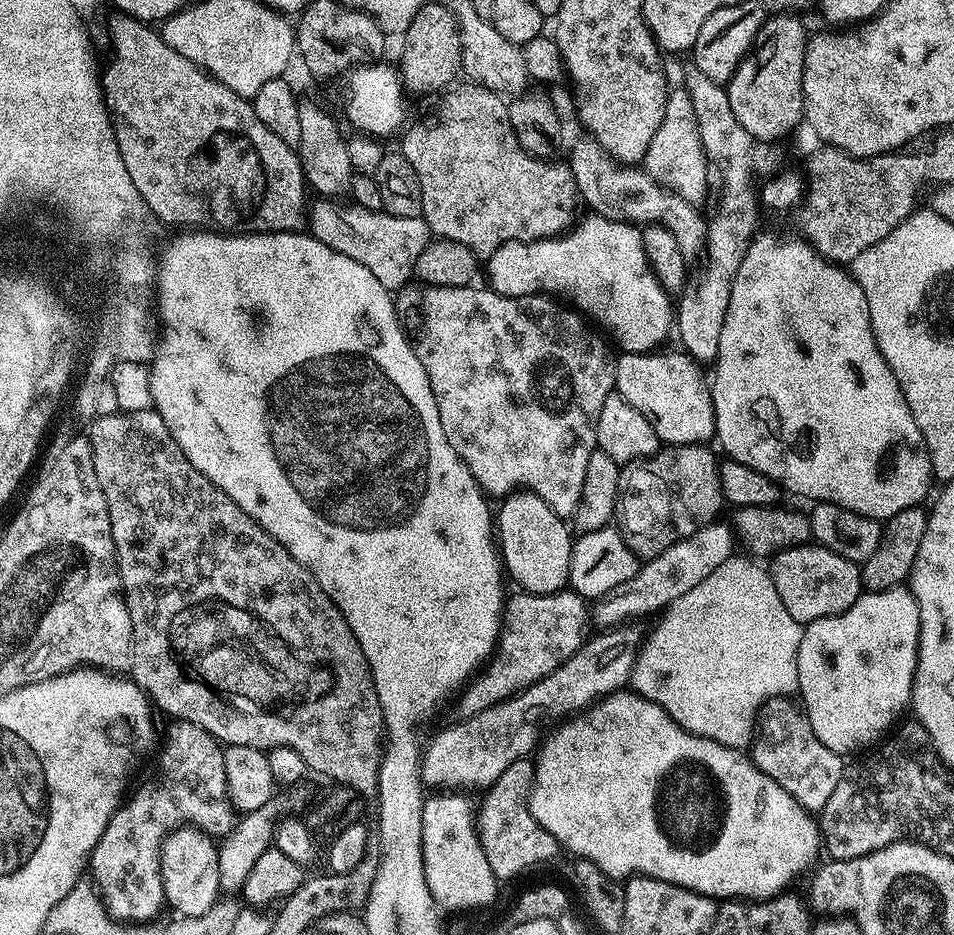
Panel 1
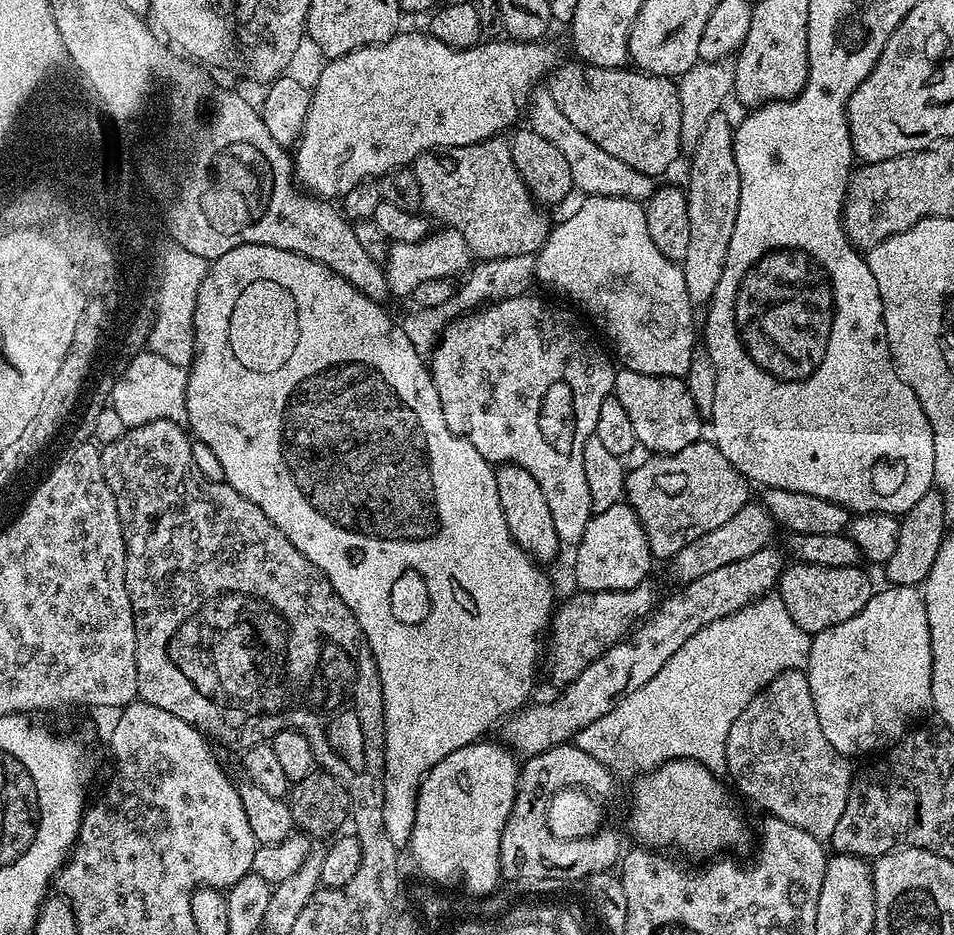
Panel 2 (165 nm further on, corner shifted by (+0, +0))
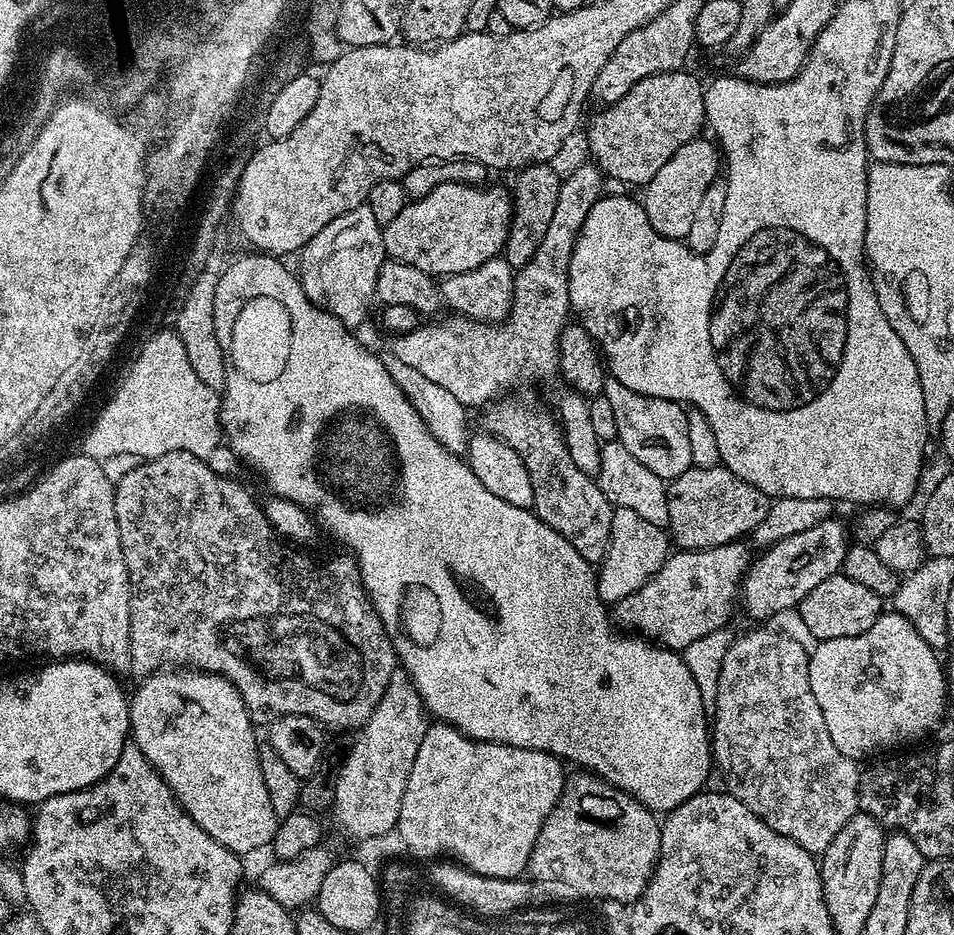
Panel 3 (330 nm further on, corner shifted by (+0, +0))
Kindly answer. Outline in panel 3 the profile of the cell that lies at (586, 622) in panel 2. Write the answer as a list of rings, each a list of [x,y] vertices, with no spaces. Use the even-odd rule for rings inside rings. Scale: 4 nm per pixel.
[[[733,542],[714,546],[713,548],[690,548],[687,550],[676,550],[669,555],[668,561],[634,594],[626,594],[614,606],[614,620],[621,629],[644,639],[653,641],[663,647],[670,648],[674,652],[683,653],[690,642],[696,642],[698,638],[704,638],[711,632],[719,632],[725,627],[724,624],[732,616],[736,604],[738,608],[738,597],[740,586],[748,571],[750,555],[749,545],[744,542]]]

